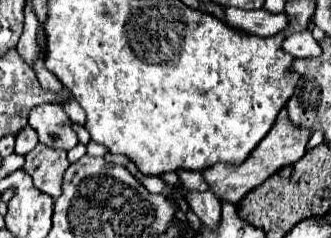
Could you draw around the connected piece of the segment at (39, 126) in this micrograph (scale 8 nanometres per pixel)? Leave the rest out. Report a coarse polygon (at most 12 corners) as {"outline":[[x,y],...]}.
{"outline":[[60,105],[32,109],[28,125],[46,147],[78,145],[72,121]]}

